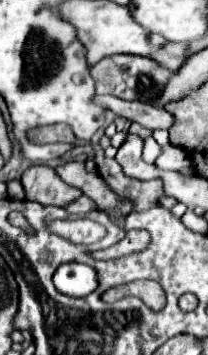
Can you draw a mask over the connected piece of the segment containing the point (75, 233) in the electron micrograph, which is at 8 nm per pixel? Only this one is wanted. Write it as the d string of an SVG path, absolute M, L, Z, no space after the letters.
M58 220L50 224L50 230L74 244L92 244L106 234L106 230L102 230L102 226L92 220Z

